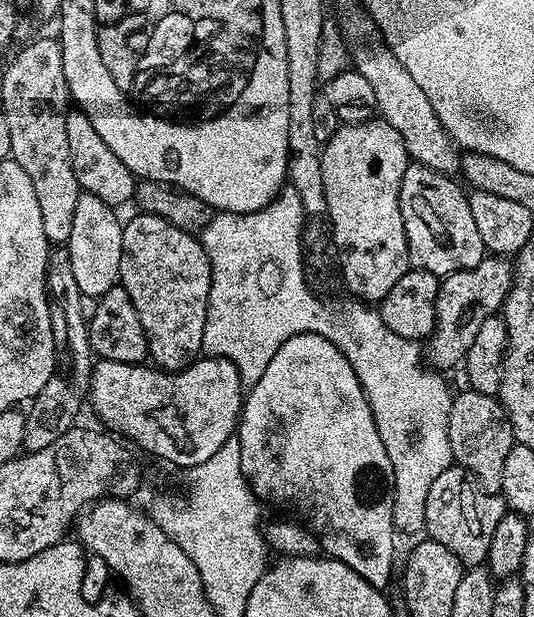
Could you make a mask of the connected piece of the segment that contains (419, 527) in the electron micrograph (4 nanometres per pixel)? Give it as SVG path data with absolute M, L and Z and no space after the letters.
M291 186L283 187L273 202L255 212L215 211L213 213L211 221L200 233L200 239L204 250L208 254L208 262L210 263L210 293L206 299L206 321L204 322L202 352L207 356L228 358L228 362L232 362L232 366L236 366L243 385L253 386L256 382L260 382L260 378L264 378L264 370L268 370L268 362L272 362L272 358L276 358L276 350L280 350L280 346L284 346L284 342L288 342L288 338L292 338L296 334L308 334L311 332L312 334L320 334L324 338L328 338L328 342L335 344L344 354L344 358L348 358L352 370L356 370L356 378L370 403L370 409L376 422L376 430L380 430L380 442L384 442L384 450L388 450L388 458L392 458L392 466L394 467L394 527L399 533L407 532L408 535L417 537L426 527L424 506L428 503L428 489L432 487L432 482L436 482L436 478L440 478L440 474L444 474L446 468L451 467L454 458L448 442L448 418L450 417L452 391L450 392L445 378L442 377L445 375L424 363L423 345L416 340L400 338L400 334L396 334L393 330L388 330L388 326L384 326L382 321L382 313L377 307L367 306L362 302L354 302L351 308L337 308L336 305L325 304L320 297L314 296L313 290L310 289L309 282L311 283L311 281L308 279L308 268L304 263L304 229L307 219L308 215L301 204L300 194Z

